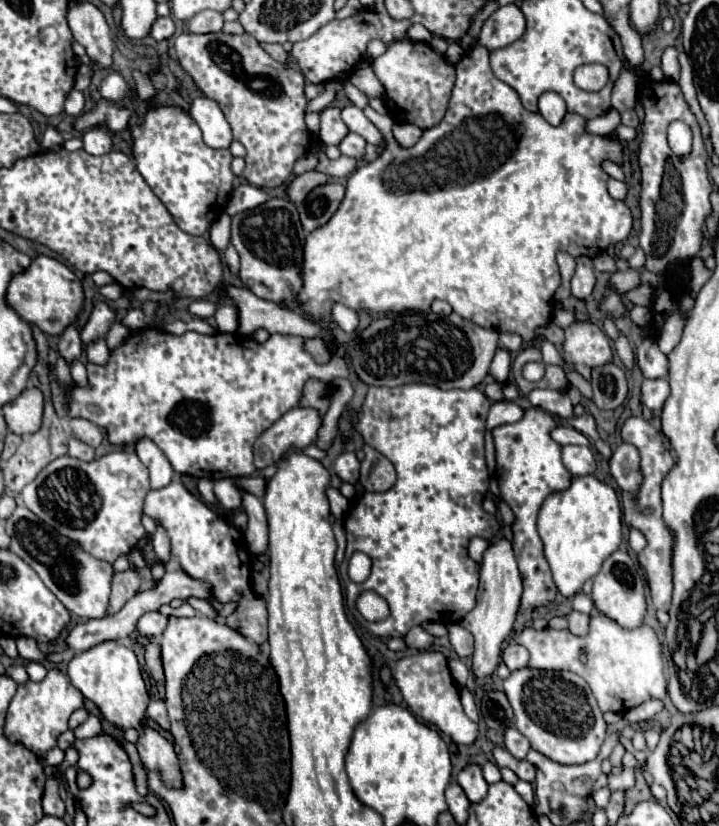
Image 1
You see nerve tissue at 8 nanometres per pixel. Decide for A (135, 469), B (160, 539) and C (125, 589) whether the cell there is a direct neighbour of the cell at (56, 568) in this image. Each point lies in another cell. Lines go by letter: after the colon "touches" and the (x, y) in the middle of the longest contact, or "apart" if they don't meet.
A: touches (64, 535)
B: apart
C: touches (109, 594)

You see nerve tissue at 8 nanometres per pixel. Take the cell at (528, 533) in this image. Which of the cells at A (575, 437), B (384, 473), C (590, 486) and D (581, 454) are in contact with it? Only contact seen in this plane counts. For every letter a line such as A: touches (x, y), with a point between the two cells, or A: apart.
A: touches (552, 438)
B: apart
C: touches (542, 539)
D: touches (564, 464)

